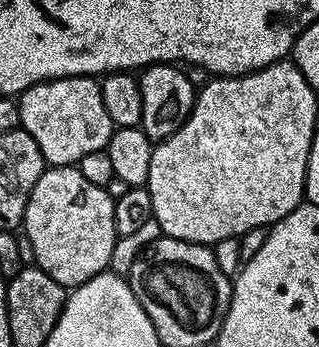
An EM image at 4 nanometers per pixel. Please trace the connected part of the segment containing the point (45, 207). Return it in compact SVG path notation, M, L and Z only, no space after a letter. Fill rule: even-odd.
M58 165L45 168L44 173L34 183L30 199L26 203L22 232L34 247L35 268L46 271L50 279L65 287L75 287L94 279L94 275L105 272L111 263L111 252L117 241L114 227L115 200L107 194L105 186L90 183L78 167Z

